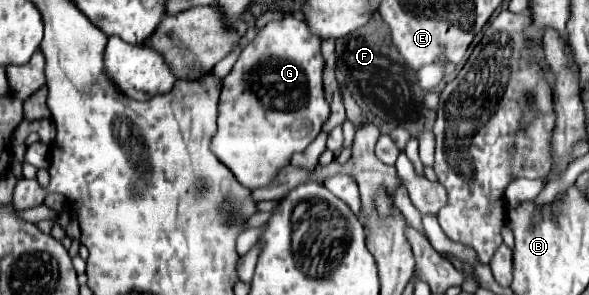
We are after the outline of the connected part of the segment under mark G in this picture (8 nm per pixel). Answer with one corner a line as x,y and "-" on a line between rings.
285,16
283,20
267,22
259,28
255,40
243,48
233,70
223,78
217,132
211,138
211,152
249,190
273,182
273,176
289,164
289,158
295,152
305,150
323,130
323,124
329,118
329,104
323,90
323,68
325,60
321,54
321,38
313,36
303,20

